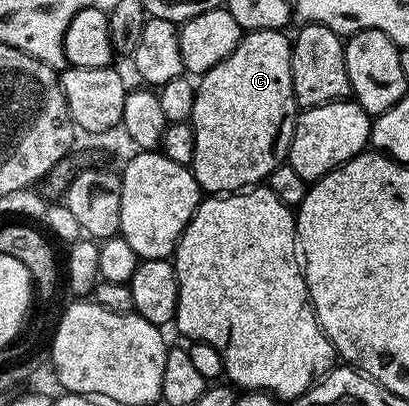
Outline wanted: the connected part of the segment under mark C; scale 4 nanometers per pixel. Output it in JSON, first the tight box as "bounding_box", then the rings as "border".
{"bounding_box":[190,29,300,195],"border":[[[252,29],[243,36],[241,43],[236,47],[236,51],[232,51],[232,55],[228,55],[228,59],[224,59],[220,63],[216,63],[216,67],[212,67],[212,71],[201,74],[200,80],[197,82],[194,94],[196,95],[196,103],[192,103],[192,115],[190,116],[190,126],[194,129],[196,135],[196,155],[194,156],[194,178],[196,183],[201,187],[203,194],[206,195],[225,195],[227,193],[236,193],[245,191],[251,187],[258,187],[265,182],[267,177],[272,175],[272,171],[276,171],[276,167],[280,167],[290,156],[290,144],[292,143],[292,131],[294,124],[300,112],[298,100],[294,97],[294,88],[292,87],[292,41],[289,36],[280,29]]]}

